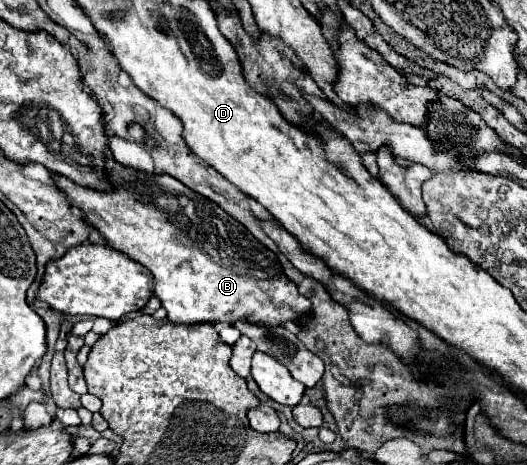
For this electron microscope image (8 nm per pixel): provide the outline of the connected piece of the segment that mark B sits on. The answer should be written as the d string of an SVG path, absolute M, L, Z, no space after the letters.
M109 159L107 175L113 181L113 191L97 191L89 187L81 187L67 177L53 175L59 189L69 197L69 201L83 209L85 219L107 237L109 245L133 261L147 267L153 275L155 297L167 309L167 319L171 323L195 325L195 323L229 323L249 321L255 325L277 327L287 321L299 321L301 317L311 313L311 301L299 295L297 287L285 277L281 263L273 251L269 251L263 243L251 237L251 233L227 215L219 205L193 193L189 187L181 185L181 181L169 175L147 175L137 173L135 169L123 167L117 161Z

